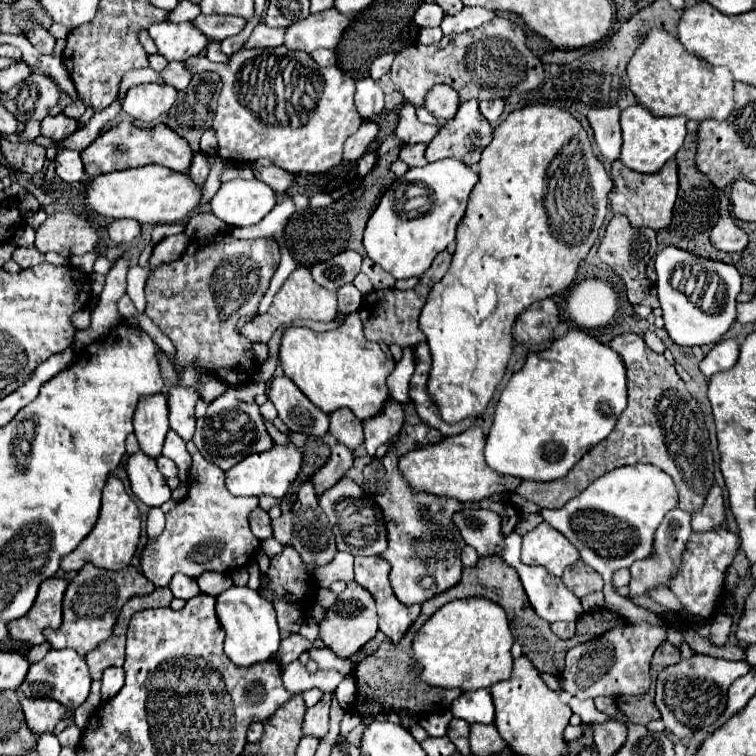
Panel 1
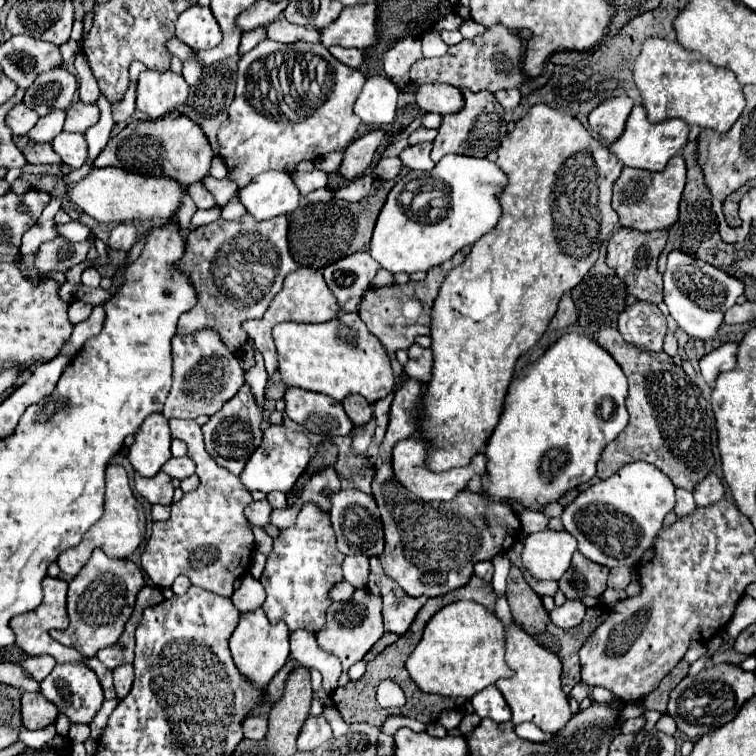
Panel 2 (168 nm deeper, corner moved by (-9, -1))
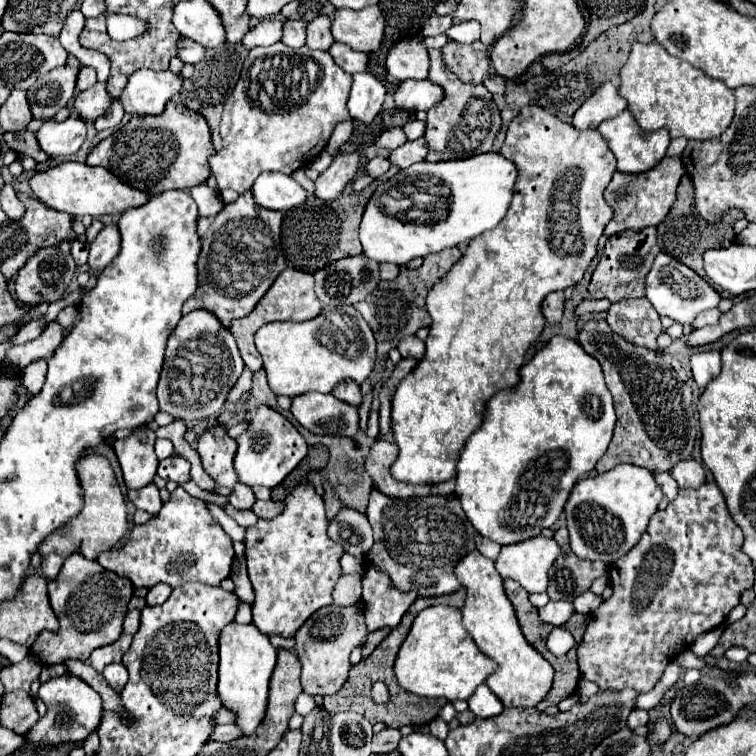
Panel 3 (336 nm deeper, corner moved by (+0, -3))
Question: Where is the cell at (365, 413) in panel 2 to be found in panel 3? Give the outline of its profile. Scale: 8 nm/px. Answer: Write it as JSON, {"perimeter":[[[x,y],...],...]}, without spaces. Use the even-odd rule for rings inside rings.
{"perimeter":[[[339,383],[339,387],[335,387],[333,397],[337,397],[339,401],[351,405],[351,407],[359,407],[361,405],[361,391],[357,383]]]}

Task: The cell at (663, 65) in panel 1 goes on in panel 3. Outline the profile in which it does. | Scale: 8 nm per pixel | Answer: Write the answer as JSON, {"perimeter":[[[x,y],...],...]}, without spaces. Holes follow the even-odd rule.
{"perimeter":[[[635,43],[631,55],[621,69],[619,93],[627,99],[627,107],[645,131],[667,129],[673,137],[713,139],[719,137],[733,119],[735,95],[723,81],[713,79],[669,55],[659,43]]]}

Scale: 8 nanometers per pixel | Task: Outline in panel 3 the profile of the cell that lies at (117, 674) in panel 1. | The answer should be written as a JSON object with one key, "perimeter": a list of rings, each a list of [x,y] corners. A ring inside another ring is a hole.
{"perimeter":[[[117,663],[117,665],[107,665],[105,671],[103,671],[103,677],[105,677],[107,683],[111,685],[111,689],[119,693],[119,691],[125,687],[125,683],[127,683],[127,669],[125,669],[121,663]]]}

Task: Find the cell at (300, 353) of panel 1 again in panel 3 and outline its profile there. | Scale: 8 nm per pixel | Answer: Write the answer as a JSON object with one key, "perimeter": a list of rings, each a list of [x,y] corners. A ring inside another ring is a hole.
{"perimeter":[[[351,305],[323,307],[315,319],[303,323],[267,323],[255,333],[255,345],[263,357],[271,391],[287,397],[309,391],[331,393],[337,383],[349,379],[361,385],[375,363],[373,331]]]}

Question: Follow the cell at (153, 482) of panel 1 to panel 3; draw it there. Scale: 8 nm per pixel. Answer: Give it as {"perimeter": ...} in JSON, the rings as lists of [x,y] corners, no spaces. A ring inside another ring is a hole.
{"perimeter":[[[149,483],[149,485],[141,487],[141,489],[129,491],[127,497],[137,509],[145,509],[145,511],[149,511],[153,515],[157,515],[159,509],[161,509],[161,495],[159,495],[159,489],[157,489],[155,483]]]}

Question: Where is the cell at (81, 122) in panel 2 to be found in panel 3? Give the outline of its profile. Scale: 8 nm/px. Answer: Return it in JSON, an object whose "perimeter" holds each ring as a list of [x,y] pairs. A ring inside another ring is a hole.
{"perimeter":[[[97,83],[73,99],[73,111],[85,123],[93,123],[97,117],[101,117],[109,109],[111,103],[113,99],[107,95],[105,83]]]}

